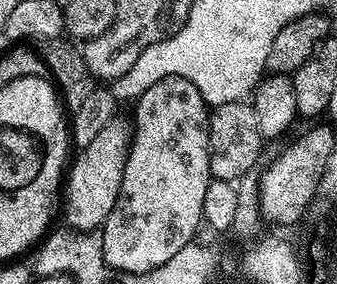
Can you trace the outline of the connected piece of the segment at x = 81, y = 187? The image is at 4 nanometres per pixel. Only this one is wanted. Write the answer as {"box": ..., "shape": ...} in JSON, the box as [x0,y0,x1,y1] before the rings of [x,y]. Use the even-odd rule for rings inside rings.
{"box":[64,117,132,230],"shape":[[[115,117],[104,126],[98,137],[93,138],[87,147],[81,148],[79,154],[73,156],[72,162],[68,167],[68,174],[64,179],[64,203],[66,199],[66,219],[65,222],[81,230],[91,230],[99,228],[106,222],[108,213],[116,205],[116,197],[120,193],[120,181],[124,177],[124,165],[130,152],[132,142],[132,123],[129,118]]]}

